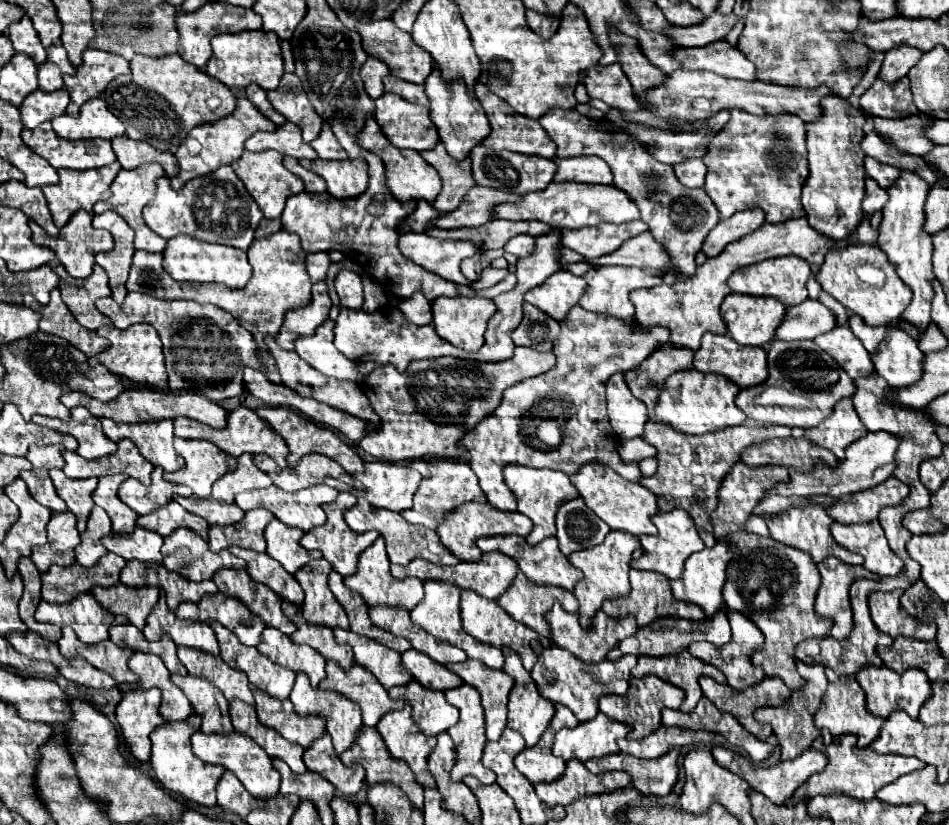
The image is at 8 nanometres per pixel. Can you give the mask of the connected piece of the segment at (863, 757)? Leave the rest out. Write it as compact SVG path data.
M840 736L838 742L832 742L830 746L824 746L820 740L814 742L814 748L822 750L828 756L828 766L824 772L818 772L808 778L806 782L806 796L816 796L816 794L834 794L834 792L844 792L848 796L854 796L858 800L872 800L876 792L894 782L896 778L920 770L926 764L918 758L912 756L896 756L896 754L876 754L872 748L856 748L856 736Z

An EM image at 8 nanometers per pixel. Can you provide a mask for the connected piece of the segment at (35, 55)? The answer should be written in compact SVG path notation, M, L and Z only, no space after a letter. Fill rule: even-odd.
M26 14L20 22L14 22L6 34L12 40L16 52L28 54L36 64L42 64L46 60L46 50L38 38L38 32L32 26L32 20Z

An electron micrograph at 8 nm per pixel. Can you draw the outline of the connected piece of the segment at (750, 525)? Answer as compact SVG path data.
M750 516L748 522L744 524L744 530L760 534L760 536L768 536L768 526L766 526L766 518L764 516Z

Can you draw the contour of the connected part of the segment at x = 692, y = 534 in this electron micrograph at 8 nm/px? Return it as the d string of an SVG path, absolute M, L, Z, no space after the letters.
M658 512L656 516L652 516L652 522L658 528L658 534L656 536L640 536L642 556L638 560L632 560L630 566L640 568L640 570L654 570L654 572L668 576L670 580L676 580L682 576L686 558L690 554L702 550L704 542L700 540L696 526L688 512Z

